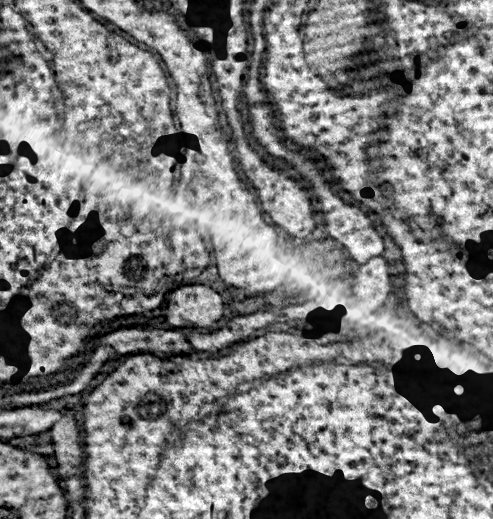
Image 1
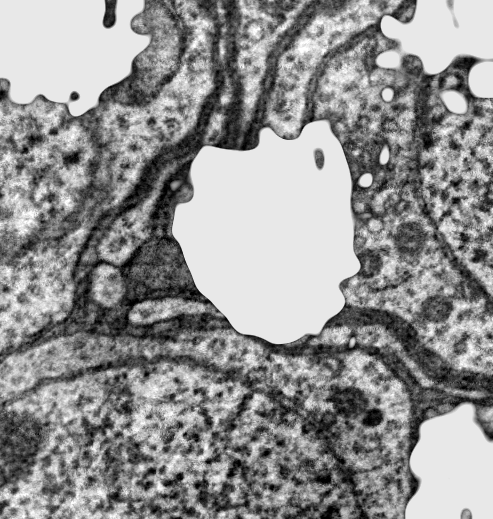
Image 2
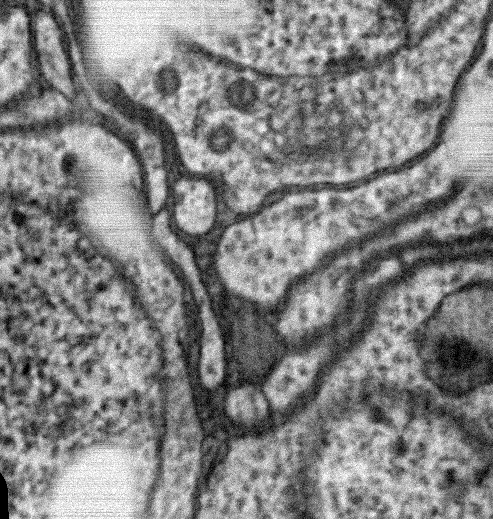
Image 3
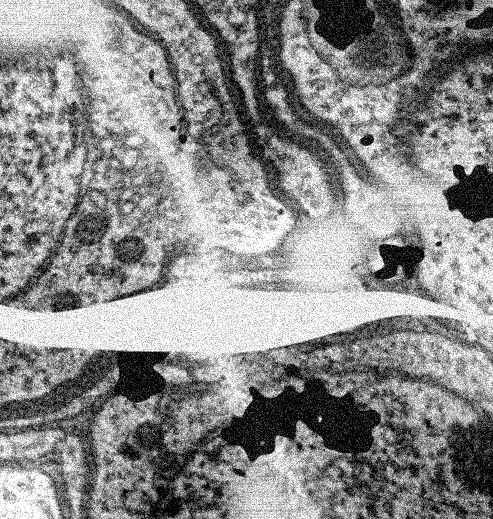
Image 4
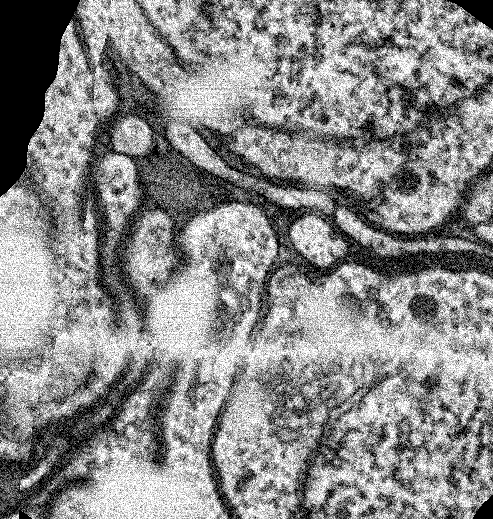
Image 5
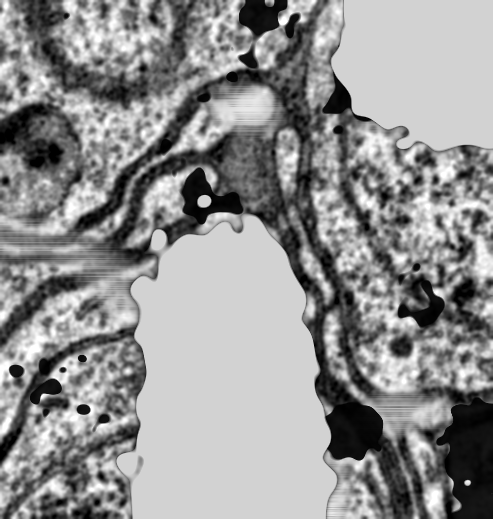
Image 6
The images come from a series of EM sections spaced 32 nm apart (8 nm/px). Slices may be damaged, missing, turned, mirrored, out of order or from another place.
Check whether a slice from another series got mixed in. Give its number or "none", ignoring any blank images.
none

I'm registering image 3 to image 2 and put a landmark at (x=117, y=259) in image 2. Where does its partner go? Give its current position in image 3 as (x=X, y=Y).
(x=268, y=386)

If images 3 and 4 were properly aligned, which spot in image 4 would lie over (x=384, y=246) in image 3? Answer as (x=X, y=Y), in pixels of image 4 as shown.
(x=251, y=103)

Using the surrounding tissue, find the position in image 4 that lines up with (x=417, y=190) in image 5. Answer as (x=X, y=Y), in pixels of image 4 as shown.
(x=135, y=435)

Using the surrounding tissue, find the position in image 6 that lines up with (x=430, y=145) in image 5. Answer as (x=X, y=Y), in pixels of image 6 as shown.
(x=443, y=340)

